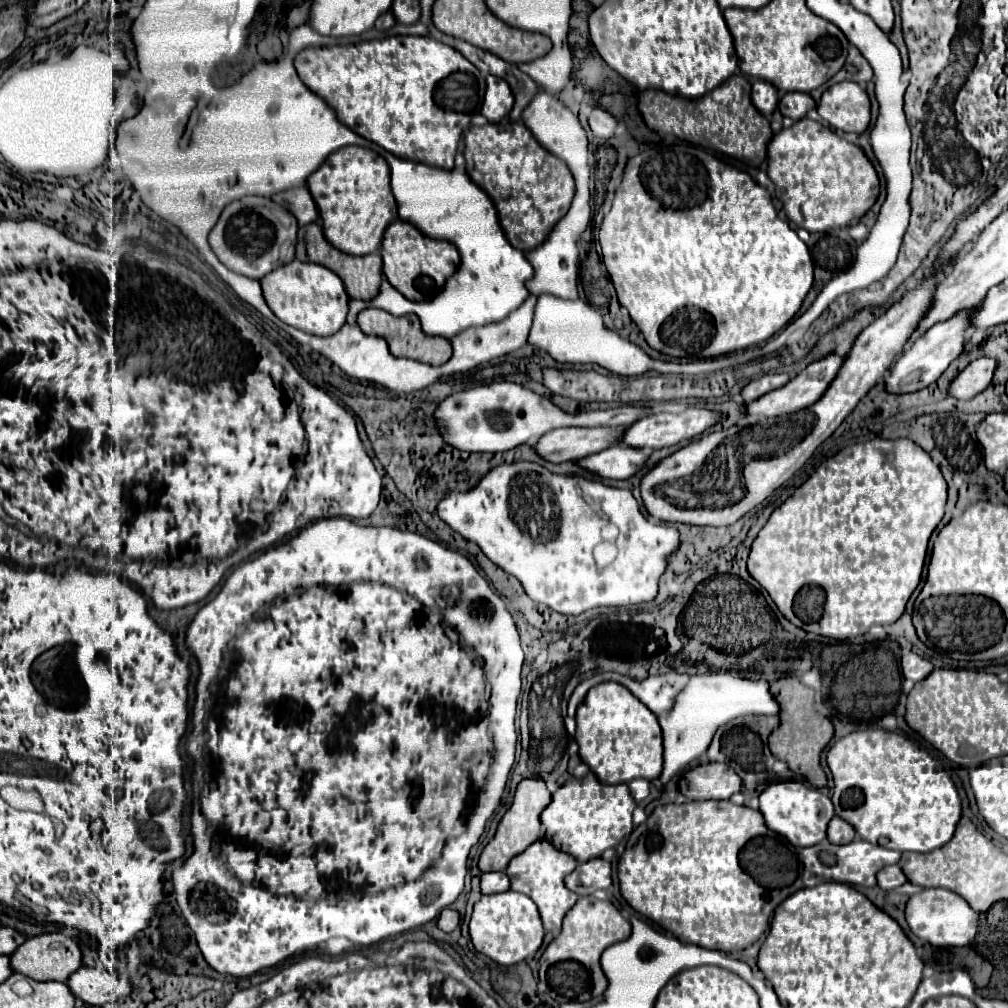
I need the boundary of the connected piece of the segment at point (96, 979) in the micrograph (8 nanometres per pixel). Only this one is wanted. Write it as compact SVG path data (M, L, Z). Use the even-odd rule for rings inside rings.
M78 968L66 984L76 998L90 1006L104 1006L108 1002L116 1002L120 996L130 994L132 990L126 978L118 978L96 968Z

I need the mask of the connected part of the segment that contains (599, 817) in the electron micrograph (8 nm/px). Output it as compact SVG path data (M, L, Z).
M592 772L584 778L570 778L552 794L552 802L542 810L540 822L546 830L546 840L568 852L578 862L602 856L604 850L614 848L618 842L632 832L632 810L636 808L634 798L626 784L602 784Z

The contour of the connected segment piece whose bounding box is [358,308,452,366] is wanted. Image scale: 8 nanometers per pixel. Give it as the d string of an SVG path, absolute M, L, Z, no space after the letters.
M366 308L366 310L362 310L362 312L358 314L358 326L360 326L360 330L366 332L366 334L384 336L384 340L386 340L388 346L390 346L392 356L396 356L396 358L412 358L412 360L418 360L418 362L424 362L424 364L440 366L440 364L448 362L450 356L452 356L450 340L446 340L446 338L442 338L442 336L426 336L426 334L422 332L422 328L420 328L420 320L418 320L414 314L396 318L396 316L390 316L388 312L384 312L384 310Z

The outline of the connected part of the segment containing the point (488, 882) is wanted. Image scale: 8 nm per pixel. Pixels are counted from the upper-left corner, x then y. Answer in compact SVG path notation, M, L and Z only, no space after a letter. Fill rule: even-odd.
M488 872L480 876L480 890L482 894L498 894L510 890L510 880L506 872Z

